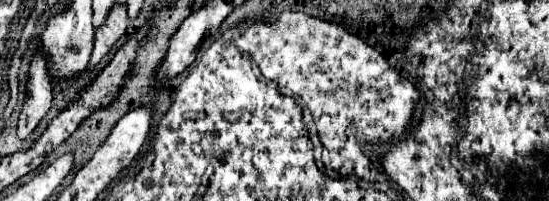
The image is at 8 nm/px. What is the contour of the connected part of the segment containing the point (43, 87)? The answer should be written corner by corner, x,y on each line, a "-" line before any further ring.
43,51
35,55
29,69
29,85
27,85
27,101
19,115
19,139
27,139
39,125
39,121
47,115
51,109
51,77
47,73
47,63
43,57

